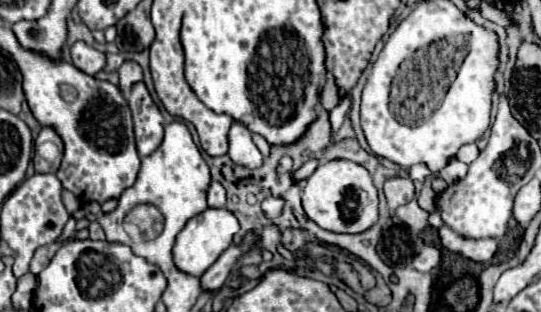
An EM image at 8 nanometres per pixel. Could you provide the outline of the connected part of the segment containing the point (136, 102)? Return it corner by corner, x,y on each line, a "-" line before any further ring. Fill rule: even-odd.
143,82
131,86
129,108
133,112
133,122
135,122
137,150
141,156
147,156
161,144
165,120

